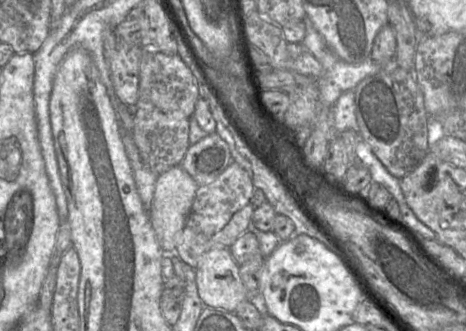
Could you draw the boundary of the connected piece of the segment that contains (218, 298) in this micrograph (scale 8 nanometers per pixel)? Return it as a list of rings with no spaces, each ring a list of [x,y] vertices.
[[[214,247],[202,255],[195,280],[205,307],[234,312],[239,303],[249,299],[239,267],[227,247]]]

